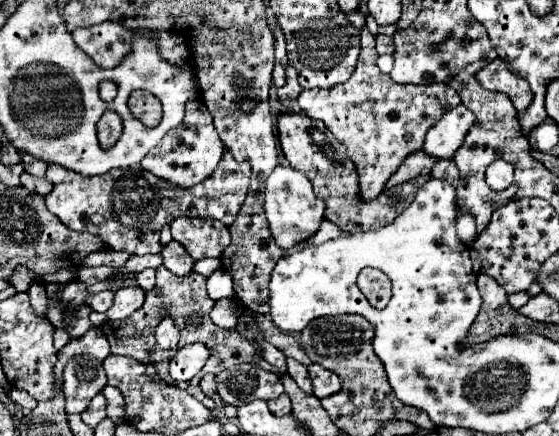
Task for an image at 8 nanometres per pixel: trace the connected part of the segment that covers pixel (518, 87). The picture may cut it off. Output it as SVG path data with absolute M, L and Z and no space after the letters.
M496 58L490 64L486 64L478 72L478 80L486 90L504 92L512 100L512 104L518 112L524 112L534 98L528 82L522 80L518 74L510 72L502 58Z

